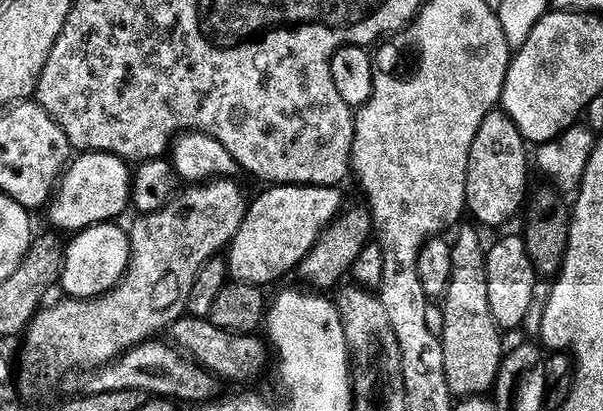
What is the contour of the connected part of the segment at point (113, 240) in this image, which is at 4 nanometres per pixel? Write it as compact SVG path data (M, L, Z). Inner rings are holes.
M109 223L81 229L67 242L58 285L60 289L64 288L68 292L65 294L69 298L100 297L103 293L109 293L124 278L132 248L128 242L128 233L120 230L118 226L119 224Z

